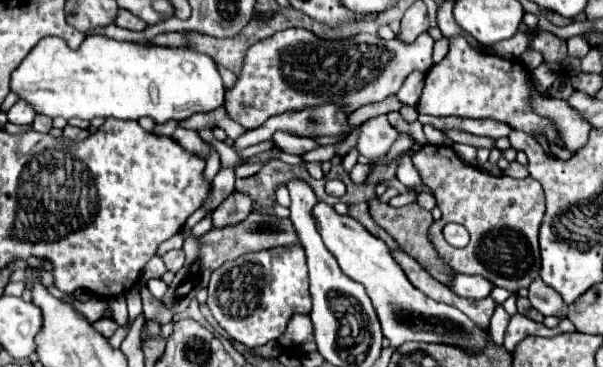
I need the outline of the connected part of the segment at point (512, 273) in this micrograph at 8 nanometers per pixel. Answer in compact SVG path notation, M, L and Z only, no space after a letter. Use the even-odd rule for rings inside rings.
M404 151L396 159L378 159L372 165L372 173L364 181L366 185L378 185L396 177L398 163L404 155L410 155L412 163L420 171L424 183L432 187L436 203L442 211L442 219L434 221L428 229L430 241L438 251L438 257L456 273L480 275L490 283L516 293L520 287L530 287L530 283L540 275L540 247L538 229L544 217L544 191L542 185L532 179L514 179L508 175L490 175L480 167L466 165L456 155L424 155L424 151ZM446 223L460 223L470 233L470 243L462 249L452 247L442 237L442 227Z

